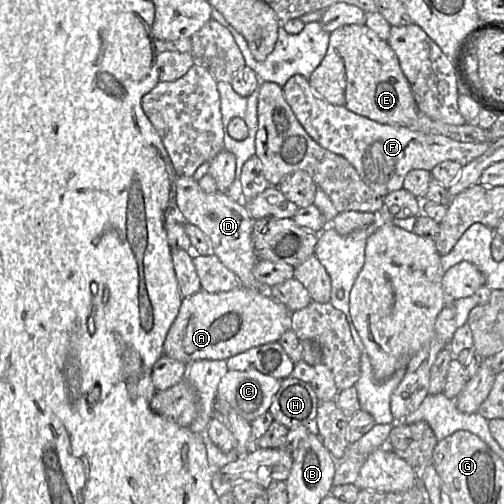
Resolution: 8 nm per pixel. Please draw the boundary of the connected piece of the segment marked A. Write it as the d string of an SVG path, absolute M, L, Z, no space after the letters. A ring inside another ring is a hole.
M239 286L226 292L208 293L200 290L183 298L179 312L163 343L163 354L170 358L190 363L197 360L227 360L250 348L278 342L282 334L291 329L292 312L275 301L265 289L250 289Z

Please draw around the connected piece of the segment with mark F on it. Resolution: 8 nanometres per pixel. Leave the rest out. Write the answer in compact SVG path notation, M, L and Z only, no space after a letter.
M299 74L289 78L282 89L285 100L309 136L323 148L346 158L362 181L382 198L401 189L409 171L431 171L445 161L455 161L463 166L481 156L491 145L491 142L460 142L440 134L378 123L329 103L317 95L309 81Z

